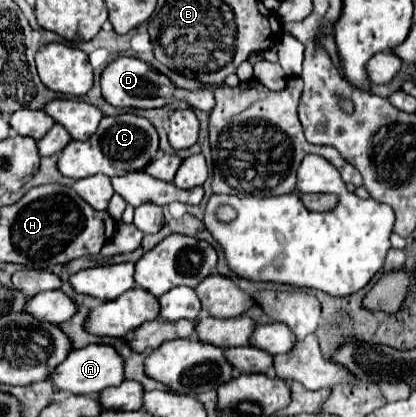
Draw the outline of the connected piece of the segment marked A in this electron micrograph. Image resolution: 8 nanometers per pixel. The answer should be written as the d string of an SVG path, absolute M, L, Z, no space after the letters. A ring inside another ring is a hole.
M88 345L82 349L74 349L50 375L54 385L62 391L74 393L74 395L100 395L106 387L118 385L124 381L124 359L112 345Z

